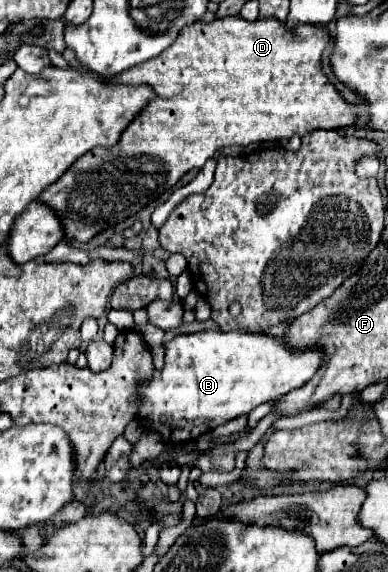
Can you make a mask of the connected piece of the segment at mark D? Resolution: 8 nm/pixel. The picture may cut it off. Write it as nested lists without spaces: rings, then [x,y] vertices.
[[[222,17],[216,19],[212,23],[196,23],[196,25],[186,25],[184,33],[180,33],[180,37],[176,39],[174,45],[170,45],[164,53],[160,53],[158,57],[152,57],[148,61],[144,61],[144,65],[136,65],[136,69],[128,69],[128,73],[122,73],[120,77],[112,77],[112,83],[148,83],[154,87],[154,91],[158,91],[158,99],[152,101],[130,125],[128,129],[124,129],[118,145],[114,145],[112,149],[92,149],[88,151],[84,157],[80,157],[80,161],[76,161],[76,165],[72,165],[72,169],[68,169],[68,173],[64,173],[64,177],[60,177],[60,181],[52,183],[52,187],[48,187],[38,199],[44,201],[46,205],[52,205],[52,209],[58,209],[60,219],[64,221],[64,229],[66,229],[66,239],[70,241],[80,241],[86,243],[90,241],[96,233],[138,215],[148,203],[156,201],[162,193],[170,191],[184,173],[188,173],[190,169],[202,169],[202,165],[206,163],[206,159],[210,159],[220,147],[228,147],[228,145],[240,145],[246,147],[250,143],[264,143],[264,141],[278,141],[278,139],[286,139],[292,135],[308,135],[310,131],[316,129],[344,129],[350,125],[356,125],[358,115],[356,115],[356,105],[348,103],[340,91],[330,83],[328,75],[324,75],[322,69],[322,53],[326,49],[330,41],[330,33],[326,27],[322,25],[300,25],[296,29],[286,29],[284,23],[280,23],[276,17],[266,17],[266,19],[256,19],[256,21],[244,21],[242,17]]]

